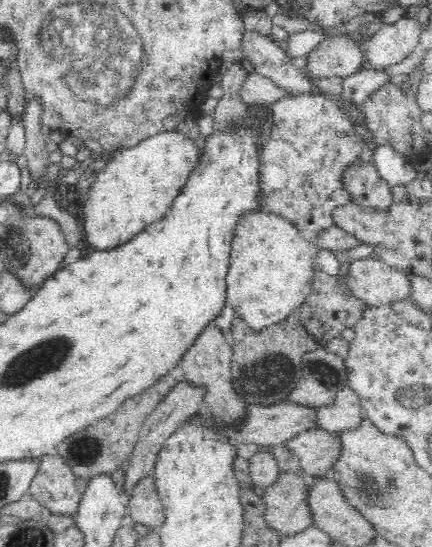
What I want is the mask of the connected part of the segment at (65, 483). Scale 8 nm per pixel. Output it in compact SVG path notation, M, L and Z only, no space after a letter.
M56 452L44 454L39 457L39 466L29 485L28 492L32 493L33 497L52 513L74 517L81 496L74 482L76 478L73 475L72 468L68 467L68 462L66 462L64 456L60 456Z

